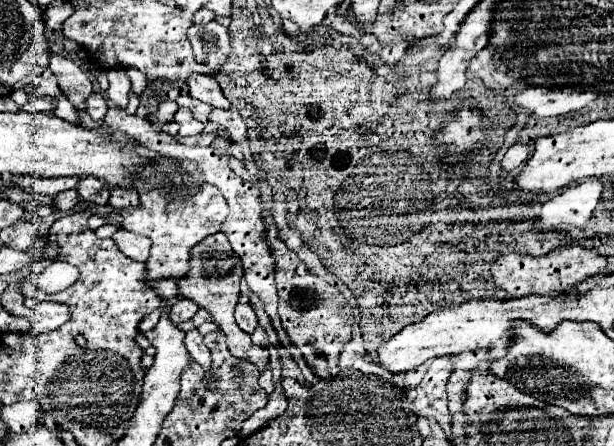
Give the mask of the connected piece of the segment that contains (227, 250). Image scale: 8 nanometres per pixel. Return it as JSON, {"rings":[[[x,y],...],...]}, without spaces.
{"rings":[[[215,233],[205,237],[201,243],[197,243],[191,249],[191,273],[187,273],[187,277],[179,281],[179,287],[187,299],[207,309],[213,315],[213,319],[221,325],[221,331],[227,335],[227,345],[231,355],[253,363],[259,371],[265,371],[269,365],[269,351],[263,347],[257,347],[245,331],[239,331],[233,317],[233,311],[239,299],[241,277],[243,277],[243,267],[241,267],[239,255],[235,255],[235,251],[229,245],[229,239],[223,233]]]}

